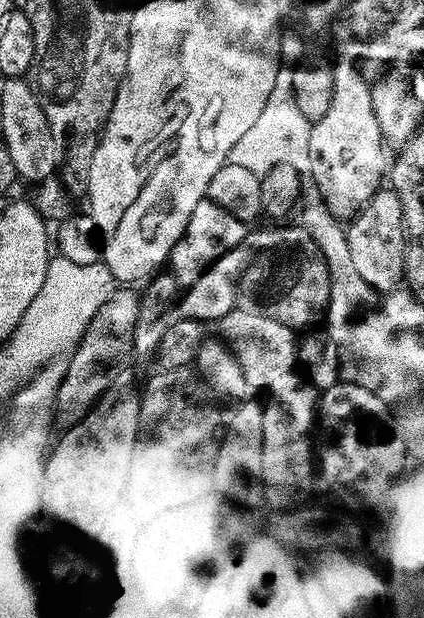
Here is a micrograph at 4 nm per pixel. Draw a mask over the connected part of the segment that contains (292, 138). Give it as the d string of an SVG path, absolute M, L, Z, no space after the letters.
M287 64L280 65L277 72L277 84L273 84L273 92L269 92L269 100L265 100L265 109L249 132L233 144L230 161L249 168L249 172L262 175L269 172L277 164L293 164L300 172L309 171L309 132L311 122L305 120L303 113L297 108L297 99L293 96L293 69Z

